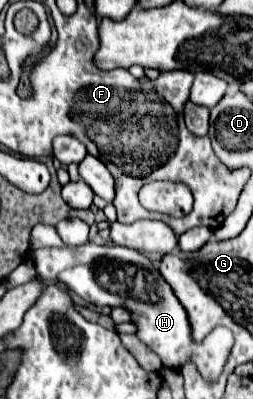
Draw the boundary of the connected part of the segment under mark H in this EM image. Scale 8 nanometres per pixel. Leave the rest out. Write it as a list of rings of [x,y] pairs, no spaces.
[[[81,245],[81,247],[43,247],[43,249],[31,249],[31,257],[35,259],[35,269],[37,275],[45,281],[45,283],[55,283],[61,281],[69,291],[73,291],[75,295],[81,295],[85,301],[93,303],[93,305],[101,305],[101,307],[123,307],[127,311],[133,313],[133,325],[137,327],[137,339],[141,343],[145,343],[147,347],[151,347],[151,351],[155,351],[163,363],[163,367],[175,369],[179,371],[185,363],[193,363],[197,367],[197,371],[201,371],[203,379],[207,379],[209,383],[217,381],[217,377],[223,371],[225,359],[231,353],[233,347],[233,333],[227,327],[215,327],[201,343],[193,343],[191,339],[191,331],[189,331],[189,315],[185,315],[185,307],[181,307],[177,295],[173,295],[173,289],[169,287],[169,283],[165,283],[165,279],[161,279],[161,273],[157,271],[157,265],[153,265],[143,253],[127,249],[127,247],[117,247],[117,245]]]

